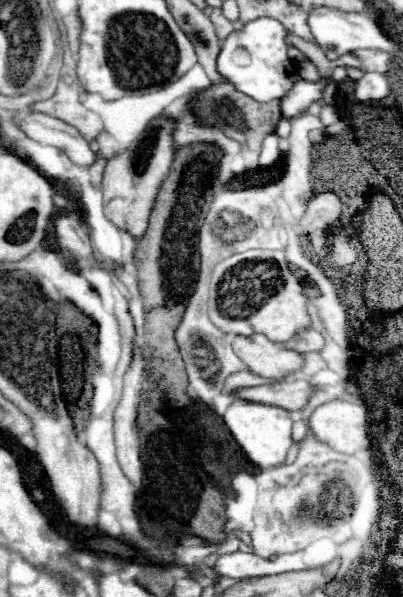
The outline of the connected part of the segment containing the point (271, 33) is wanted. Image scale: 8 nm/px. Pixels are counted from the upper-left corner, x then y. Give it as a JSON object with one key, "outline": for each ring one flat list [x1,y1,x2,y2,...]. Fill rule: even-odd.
{"outline":[[256,18,244,24,240,30,228,34,222,42,216,68,224,80,228,80,236,90,254,98,256,102,270,102,284,98,294,82,298,80,296,68,288,58,286,50,288,30,274,18]]}

